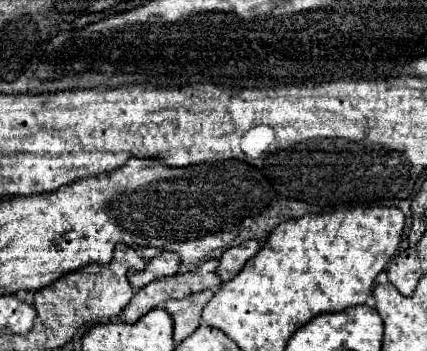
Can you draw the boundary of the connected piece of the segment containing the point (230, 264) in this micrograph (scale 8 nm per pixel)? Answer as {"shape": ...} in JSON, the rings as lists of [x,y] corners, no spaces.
{"shape":[[[251,239],[251,241],[245,241],[237,247],[229,247],[223,255],[221,255],[221,261],[219,261],[219,267],[217,267],[217,275],[221,277],[221,281],[229,281],[233,279],[245,265],[247,259],[251,259],[257,251],[259,251],[261,243]]]}

